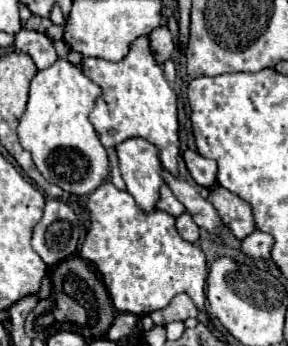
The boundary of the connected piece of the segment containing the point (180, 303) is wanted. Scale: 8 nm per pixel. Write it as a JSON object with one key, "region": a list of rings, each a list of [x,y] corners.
{"region":[[[178,294],[166,308],[156,310],[156,312],[150,314],[150,318],[160,326],[164,326],[168,322],[174,322],[174,320],[186,320],[190,316],[198,318],[200,312],[198,312],[196,304],[192,302],[192,298],[188,294]]]}

